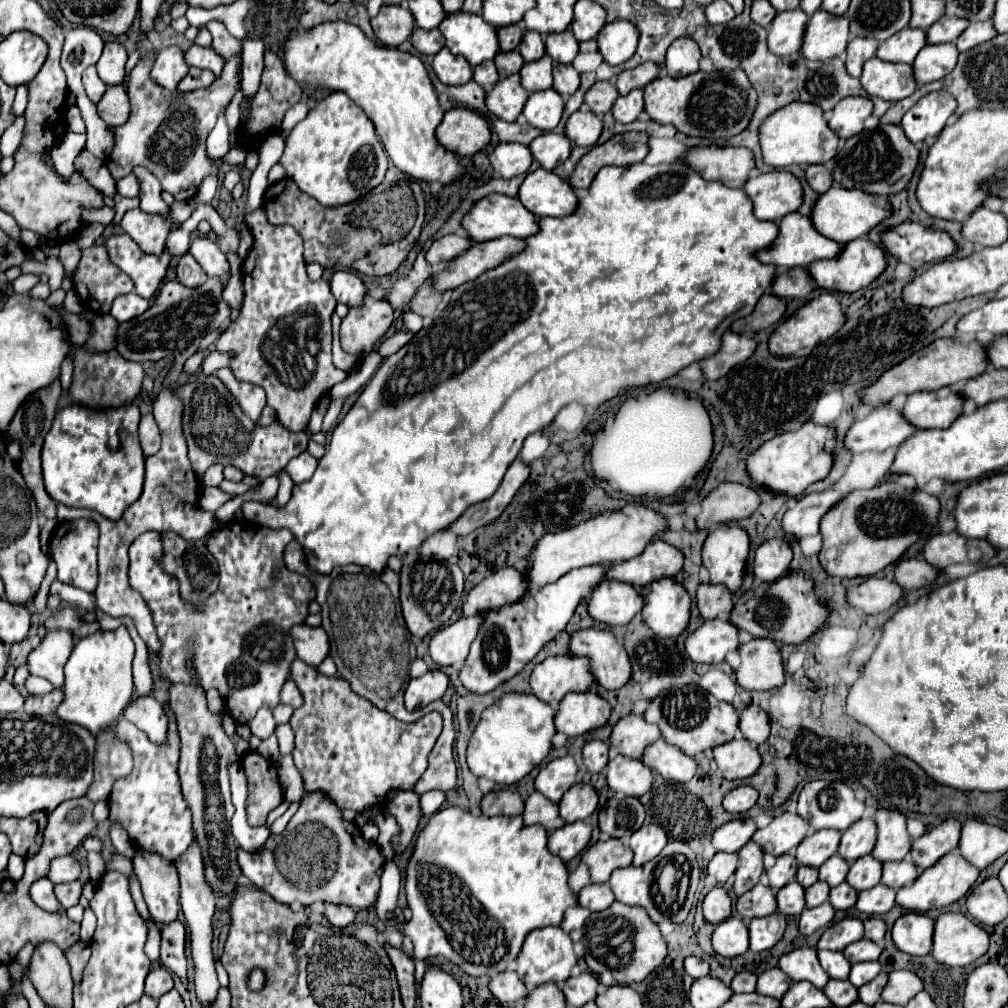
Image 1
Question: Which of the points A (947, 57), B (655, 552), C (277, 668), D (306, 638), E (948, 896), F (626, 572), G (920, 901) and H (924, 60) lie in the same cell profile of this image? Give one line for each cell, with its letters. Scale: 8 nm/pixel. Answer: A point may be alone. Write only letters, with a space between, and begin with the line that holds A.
A H
B F
C
D
E G

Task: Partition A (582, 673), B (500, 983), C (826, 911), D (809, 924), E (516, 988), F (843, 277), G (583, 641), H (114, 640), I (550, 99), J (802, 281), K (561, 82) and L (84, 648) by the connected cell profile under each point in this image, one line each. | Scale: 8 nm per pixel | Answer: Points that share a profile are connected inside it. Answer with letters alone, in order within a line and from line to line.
A
B E
C D
F
G
H L
I
J
K

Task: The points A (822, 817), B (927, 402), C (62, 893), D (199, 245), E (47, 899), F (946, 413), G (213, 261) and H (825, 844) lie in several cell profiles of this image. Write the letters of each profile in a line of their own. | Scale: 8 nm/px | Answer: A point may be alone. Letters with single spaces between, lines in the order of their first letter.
A
B F
C
D G
E
H

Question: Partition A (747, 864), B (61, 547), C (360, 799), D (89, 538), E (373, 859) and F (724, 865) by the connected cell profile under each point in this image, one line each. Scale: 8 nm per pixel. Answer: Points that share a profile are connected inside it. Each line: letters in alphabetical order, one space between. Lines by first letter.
A
B D
C
E
F

